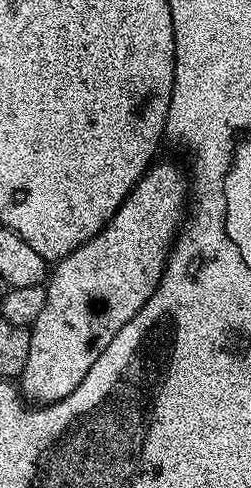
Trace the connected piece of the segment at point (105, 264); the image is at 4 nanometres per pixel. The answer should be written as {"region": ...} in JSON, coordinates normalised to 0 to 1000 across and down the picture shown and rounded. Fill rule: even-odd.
{"region":[[[618,332],[538,379],[534,391],[462,428],[462,436],[319,510],[271,518],[271,527],[211,541],[179,582],[183,615],[175,641],[143,650],[135,668],[116,672],[120,705],[112,707],[112,748],[96,748],[80,770],[80,799],[108,820],[135,830],[219,826],[319,781],[382,748],[382,732],[430,715],[430,699],[542,650],[542,641],[582,623],[590,609],[637,584],[637,568],[661,555],[661,529],[677,525],[681,504],[701,475],[729,463],[749,424],[749,359],[693,334]]]}

